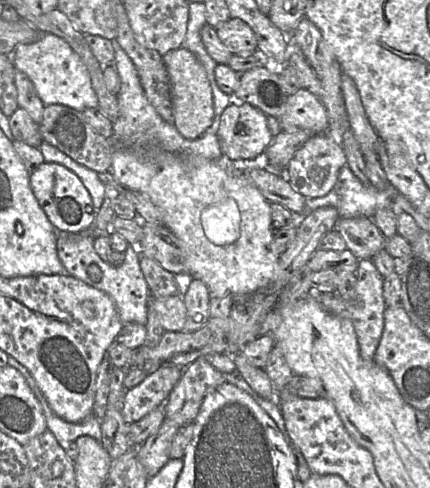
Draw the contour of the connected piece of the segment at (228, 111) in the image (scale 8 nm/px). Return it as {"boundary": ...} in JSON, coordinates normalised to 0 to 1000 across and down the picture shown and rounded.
{"boundary":[[[544,207],[523,221],[512,240],[505,281],[526,332],[558,326],[609,328],[616,307],[633,293],[637,279],[651,268],[642,244],[626,244],[612,227],[579,211]]]}

